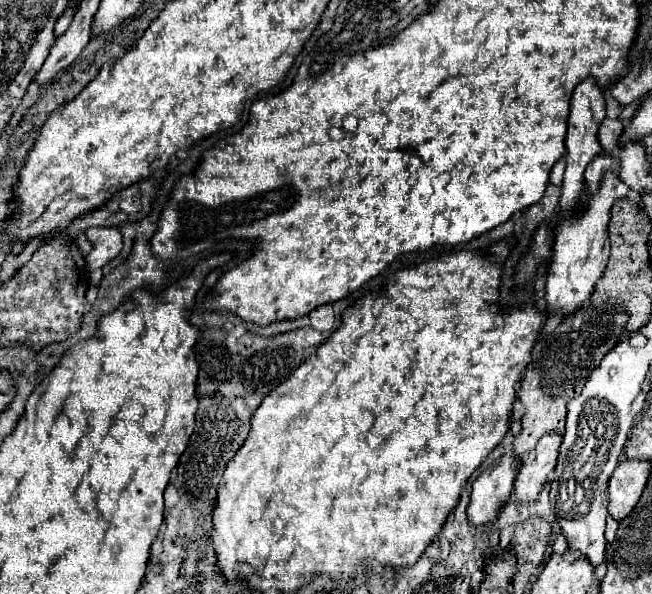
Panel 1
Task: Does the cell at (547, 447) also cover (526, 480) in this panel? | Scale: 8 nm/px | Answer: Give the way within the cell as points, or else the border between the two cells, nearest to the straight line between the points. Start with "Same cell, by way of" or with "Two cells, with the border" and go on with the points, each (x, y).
Same cell, by way of (537, 468), (526, 477)

